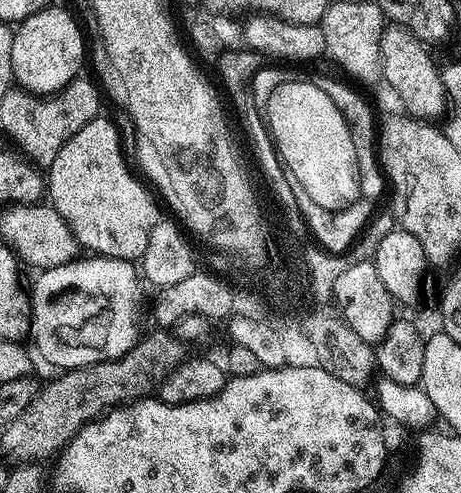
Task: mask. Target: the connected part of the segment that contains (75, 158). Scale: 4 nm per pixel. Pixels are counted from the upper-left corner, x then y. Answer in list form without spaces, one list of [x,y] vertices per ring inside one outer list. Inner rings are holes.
[[[100,114],[92,122],[88,122],[88,126],[76,130],[76,134],[72,134],[68,142],[64,142],[60,154],[56,154],[52,166],[48,169],[48,176],[49,203],[71,228],[77,243],[83,249],[91,248],[89,251],[99,256],[111,256],[131,262],[141,261],[144,250],[148,247],[148,238],[152,235],[152,226],[158,224],[160,213],[150,197],[151,189],[130,173],[130,168],[122,157],[122,140],[118,137],[118,128],[112,121],[105,120],[105,115]]]

